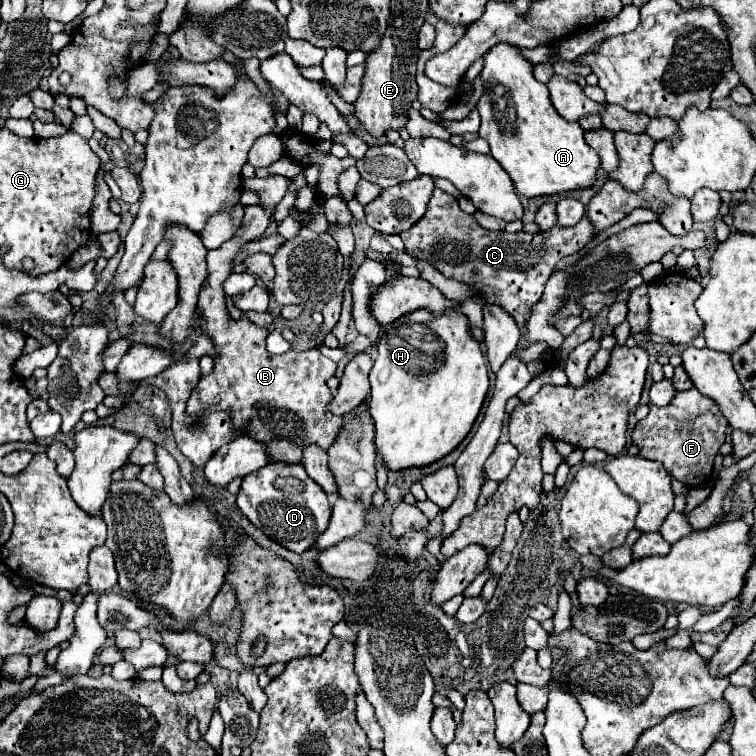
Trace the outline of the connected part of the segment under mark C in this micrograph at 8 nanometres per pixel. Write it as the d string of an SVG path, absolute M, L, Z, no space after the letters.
M434 188L426 214L410 230L404 230L400 238L412 258L434 264L446 278L476 286L486 300L494 300L506 308L522 330L522 324L530 316L530 308L542 296L544 284L554 266L560 258L578 254L584 246L588 246L594 234L596 232L586 218L572 228L554 226L552 230L540 234L528 234L524 230L514 234L490 232L482 228L472 214L462 212L454 196Z

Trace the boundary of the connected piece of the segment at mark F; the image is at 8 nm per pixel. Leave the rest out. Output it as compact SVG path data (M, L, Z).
M692 388L676 392L672 402L664 408L650 406L650 414L634 426L632 444L640 450L640 456L662 462L674 480L680 480L688 488L698 488L704 486L712 474L714 458L726 442L726 428L728 422L716 402Z

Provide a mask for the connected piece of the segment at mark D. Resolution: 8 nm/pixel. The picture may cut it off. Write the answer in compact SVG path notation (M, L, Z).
M268 464L262 470L244 478L238 498L242 514L260 528L268 538L286 546L292 552L306 552L316 544L316 538L326 530L332 506L324 490L308 478L306 470L298 464Z

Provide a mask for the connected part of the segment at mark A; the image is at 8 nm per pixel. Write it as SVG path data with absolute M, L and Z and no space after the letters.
M508 42L492 46L482 60L484 94L476 104L482 118L478 134L490 144L496 162L510 174L516 192L532 198L592 186L600 158L584 142L582 126L570 124L556 114L548 86L532 74L534 64L522 56L520 48Z

